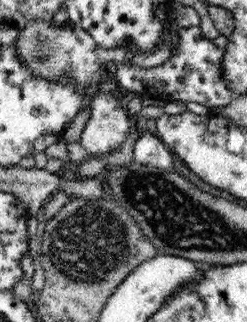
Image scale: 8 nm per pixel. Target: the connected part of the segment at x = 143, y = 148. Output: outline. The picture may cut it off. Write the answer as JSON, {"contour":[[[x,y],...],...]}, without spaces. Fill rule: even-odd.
{"contour":[[[143,131],[135,142],[133,160],[143,165],[155,166],[165,170],[174,170],[173,154],[157,138],[153,131]]]}

